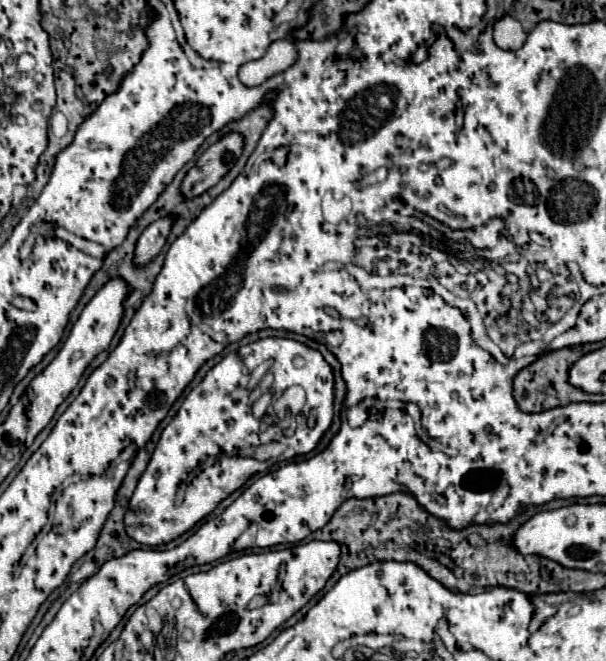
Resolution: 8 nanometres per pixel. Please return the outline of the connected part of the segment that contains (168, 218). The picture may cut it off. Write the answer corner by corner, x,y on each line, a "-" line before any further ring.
164,215
162,219
154,221
152,225
148,225
144,229
144,233
138,239
136,253
134,253
136,265
146,265
148,261
152,261
158,255
158,251
164,247
166,239
170,235
172,223
174,223
174,215

